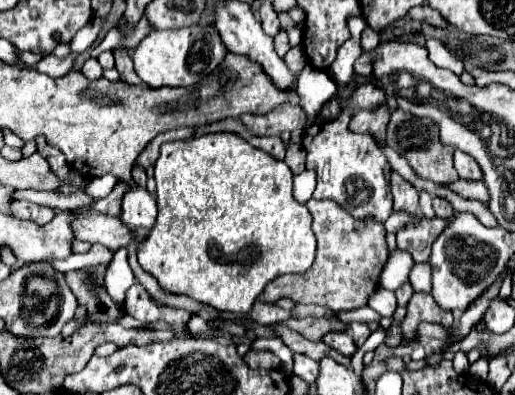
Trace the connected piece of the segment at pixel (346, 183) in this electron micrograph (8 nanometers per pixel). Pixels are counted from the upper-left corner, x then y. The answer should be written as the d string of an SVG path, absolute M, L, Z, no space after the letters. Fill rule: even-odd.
M373 84L357 86L345 110L331 122L315 122L307 128L303 136L303 146L307 150L307 170L317 172L317 188L313 198L335 200L345 208L353 218L365 220L373 218L375 222L385 222L393 212L391 200L391 164L371 138L371 134L355 134L349 130L349 120L355 108L373 108L385 102L383 90Z

